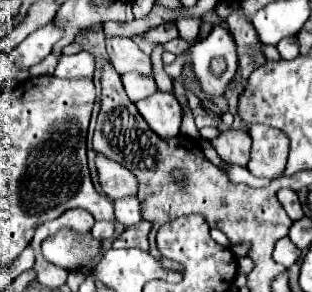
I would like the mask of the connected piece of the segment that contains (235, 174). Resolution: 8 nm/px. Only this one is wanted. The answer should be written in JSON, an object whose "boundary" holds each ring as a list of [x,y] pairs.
{"boundary":[[[226,166],[226,168],[222,168],[222,170],[226,172],[230,184],[248,184],[248,186],[256,186],[256,188],[268,184],[266,178],[252,176],[250,170],[246,170],[246,168],[242,168],[242,166]]]}

